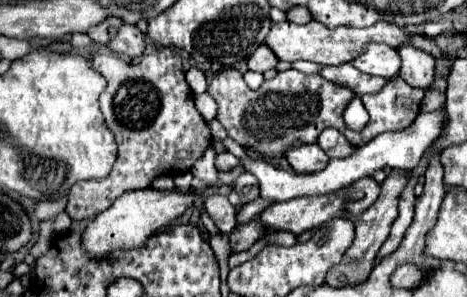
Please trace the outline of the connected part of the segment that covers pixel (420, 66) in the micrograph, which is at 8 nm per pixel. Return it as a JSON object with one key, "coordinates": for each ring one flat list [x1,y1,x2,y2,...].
{"coordinates":[[409,44,399,48,399,56,401,56,399,76,411,86,427,88,427,84,431,84,435,58,423,50,409,46]]}

